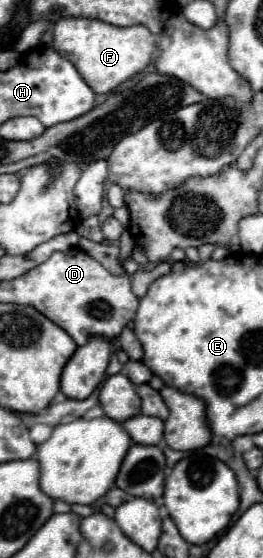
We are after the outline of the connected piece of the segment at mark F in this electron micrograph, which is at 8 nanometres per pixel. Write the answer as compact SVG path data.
M63 17L53 27L53 49L75 65L83 81L95 93L109 93L117 85L141 73L151 63L155 41L157 37L143 25L115 27L99 19L85 17Z

